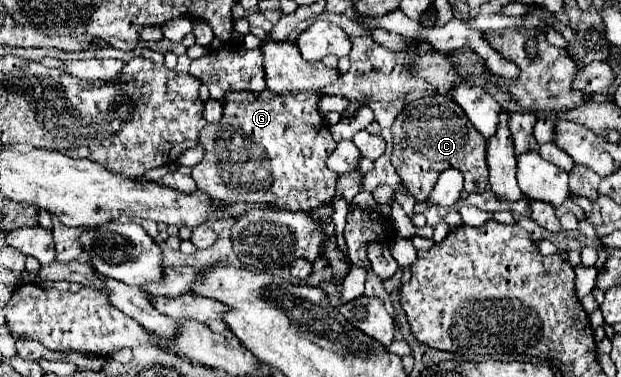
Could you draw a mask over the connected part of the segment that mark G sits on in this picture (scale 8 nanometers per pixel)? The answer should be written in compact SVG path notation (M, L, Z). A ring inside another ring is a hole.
M266 88L260 94L250 91L235 91L235 102L225 100L223 116L219 122L207 124L199 134L199 144L205 148L205 156L193 166L193 180L213 200L221 202L267 202L285 210L311 212L335 194L337 174L327 168L327 158L337 146L329 132L325 116L319 112L317 92L297 91L275 94Z

